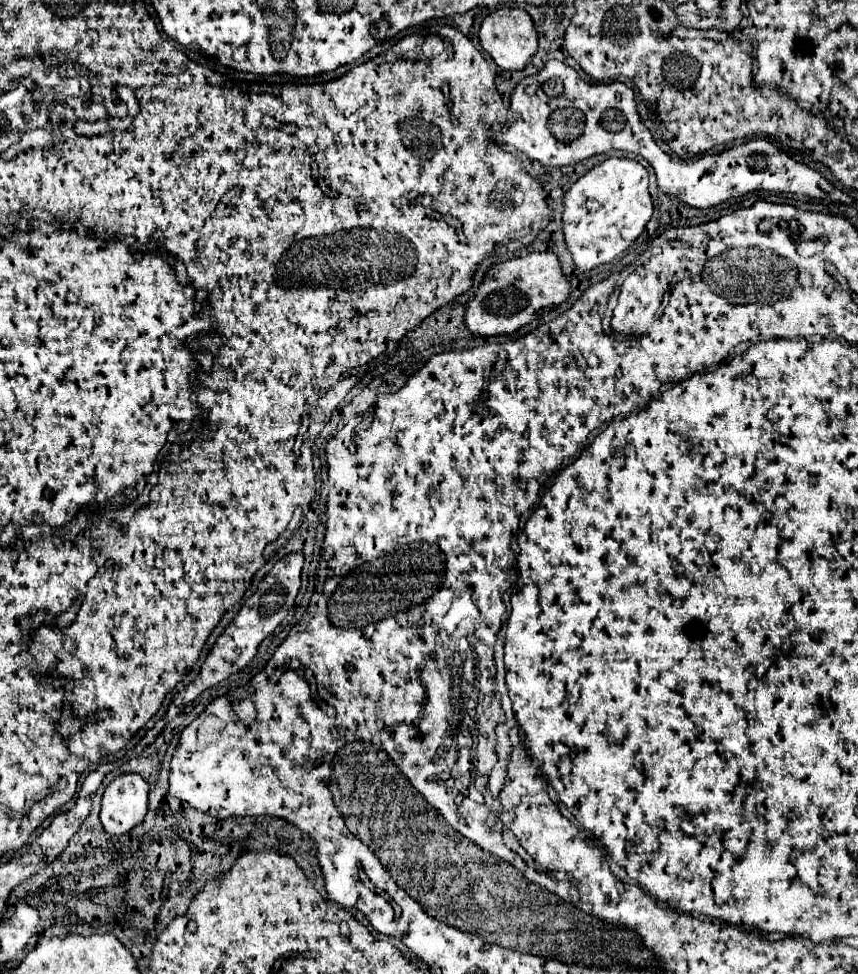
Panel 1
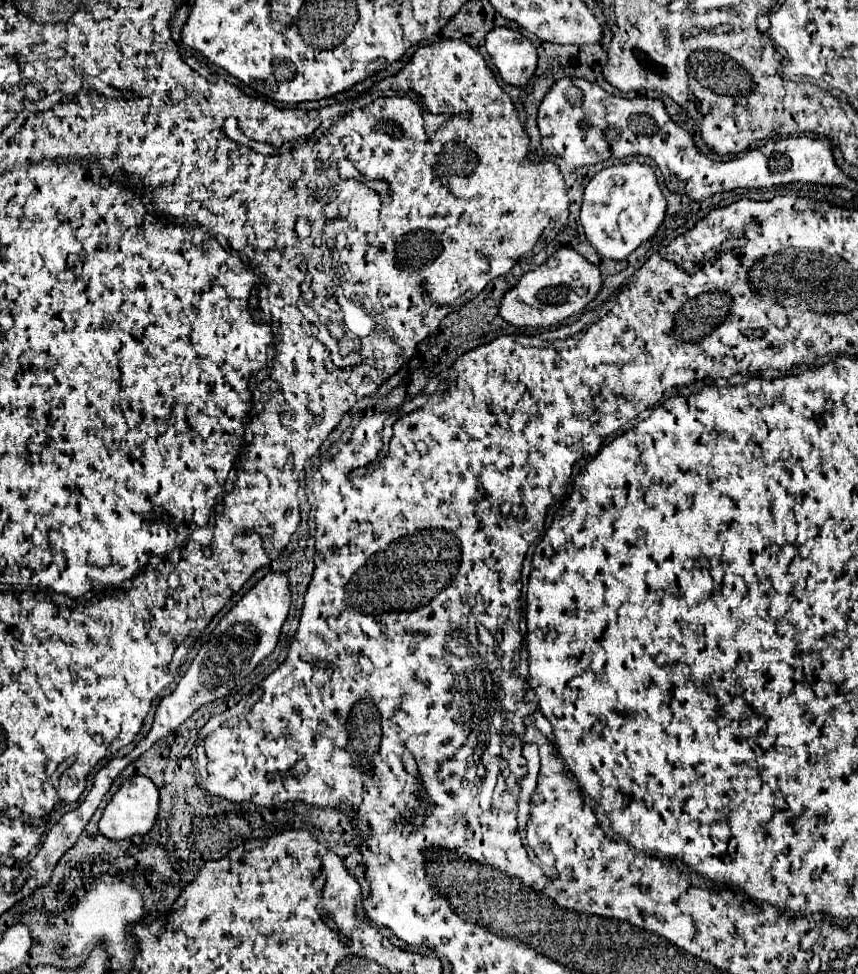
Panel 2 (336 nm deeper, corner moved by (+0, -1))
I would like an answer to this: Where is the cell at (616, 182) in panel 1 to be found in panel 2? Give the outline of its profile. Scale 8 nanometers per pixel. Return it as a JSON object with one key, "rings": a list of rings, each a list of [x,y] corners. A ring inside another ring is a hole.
{"rings":[[[630,162],[608,166],[588,182],[582,198],[580,222],[584,226],[588,242],[602,258],[624,260],[642,242],[656,234],[656,230],[664,222],[664,212],[666,198],[660,192],[652,168],[646,164]]]}

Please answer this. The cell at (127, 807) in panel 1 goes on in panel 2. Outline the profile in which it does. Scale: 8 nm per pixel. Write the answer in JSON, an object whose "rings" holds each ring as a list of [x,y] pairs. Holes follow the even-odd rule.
{"rings":[[[132,776],[122,782],[120,790],[108,802],[102,818],[100,818],[100,832],[110,840],[122,840],[136,834],[150,832],[158,814],[158,788],[146,776]]]}

